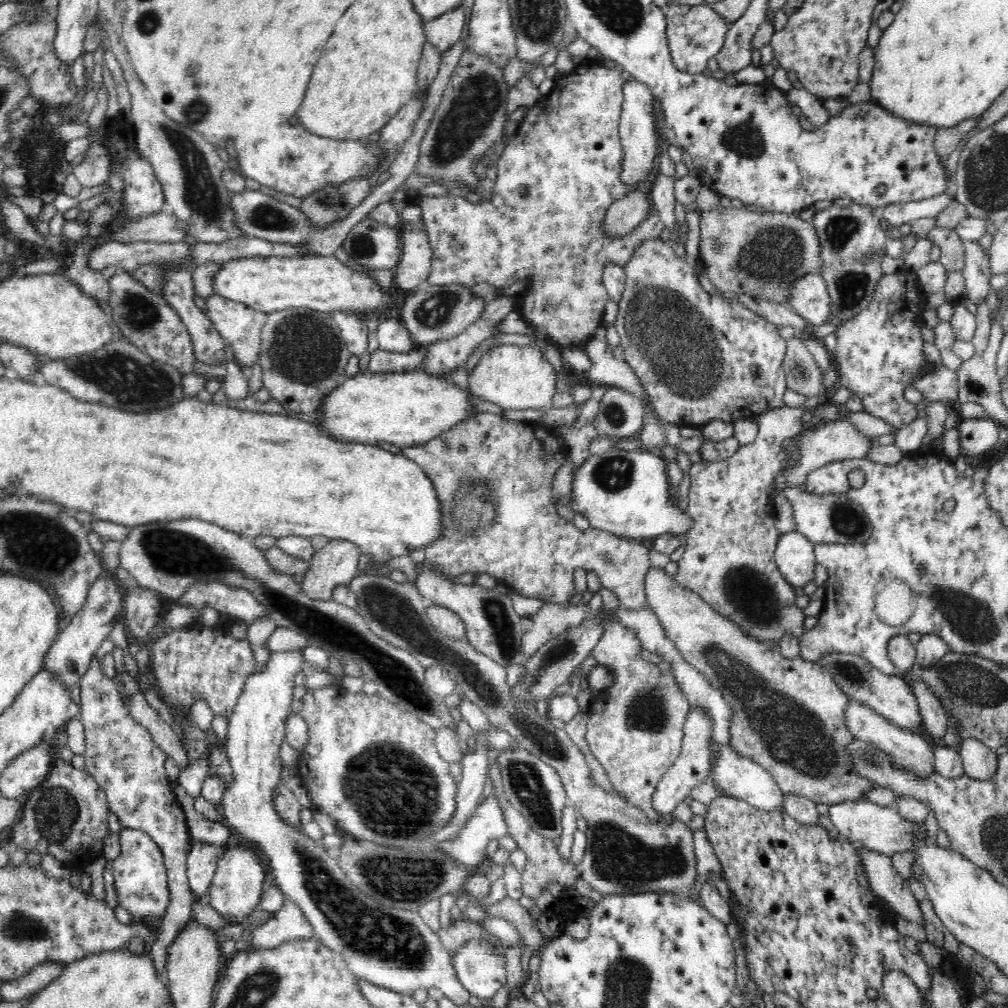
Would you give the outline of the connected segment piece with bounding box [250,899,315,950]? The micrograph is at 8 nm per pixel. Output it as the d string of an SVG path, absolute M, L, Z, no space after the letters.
M285 899L282 908L273 917L253 930L250 950L274 948L294 939L311 938L314 935L302 909L294 901Z

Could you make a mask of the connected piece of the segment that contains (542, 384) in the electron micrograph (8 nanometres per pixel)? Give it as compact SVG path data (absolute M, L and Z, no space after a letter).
M506 344L491 347L480 358L469 374L469 390L480 399L494 402L503 410L526 410L549 408L556 392L557 374L544 358L542 347Z

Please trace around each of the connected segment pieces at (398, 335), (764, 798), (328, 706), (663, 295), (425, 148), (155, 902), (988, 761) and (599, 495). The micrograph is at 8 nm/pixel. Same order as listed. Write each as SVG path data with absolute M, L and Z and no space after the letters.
M396 319L380 320L377 327L379 348L408 356L418 349L406 327Z
M712 738L709 746L711 746L711 754L714 751L719 751L719 755L717 755L716 759L710 759L710 761L716 760L713 770L714 775L709 775L710 782L714 779L715 784L721 787L725 792L735 798L744 800L744 802L747 802L750 806L758 810L765 810L766 812L778 812L778 810L783 810L784 793L782 789L778 787L774 778L766 772L761 765L758 765L749 758L738 755L738 753L730 747L729 743L726 745L718 745L718 742Z
M343 686L318 687L307 689L307 693L302 697L302 712L299 713L306 720L308 726L308 743L301 751L298 761L297 775L306 786L307 794L311 799L313 808L324 810L336 820L338 831L350 838L369 841L386 847L398 847L400 849L413 848L422 845L424 839L432 834L434 829L442 828L453 817L457 809L455 794L458 784L453 780L446 762L439 756L436 747L436 732L426 723L412 714L402 710L398 705L391 704L379 694L367 695L359 693L349 693Z
M660 237L654 238L654 240L644 240L634 250L634 256L630 258L630 262L624 266L623 270L626 274L626 288L624 294L622 294L622 300L619 302L619 313L615 321L615 329L620 337L619 344L622 345L625 362L636 372L642 387L646 389L652 407L661 420L673 426L691 425L697 428L707 425L712 420L722 420L722 422L730 422L730 424L742 419L757 422L758 416L761 414L785 406L784 392L787 389L787 382L783 372L783 362L786 356L786 341L780 337L779 328L775 324L745 308L729 295L711 296L708 292L705 292L698 281L698 272L694 264L678 257L675 254L673 244L663 242Z
M466 48L458 60L458 64L450 76L449 83L442 95L438 108L434 111L434 118L430 121L426 134L420 143L420 154L415 171L434 180L462 180L477 186L480 179L480 171L473 169L472 164L484 157L484 153L494 145L494 142L502 135L506 112L508 112L509 89L504 79L503 69L494 65L490 57L478 55L470 48Z
M123 827L119 832L121 854L112 865L118 904L134 915L136 922L158 928L169 903L167 868L163 853L140 829Z
M965 740L957 749L964 765L965 776L974 780L990 781L996 775L999 756L980 740Z
M612 447L607 452L590 454L578 468L572 470L570 495L574 501L568 508L571 508L575 514L585 516L589 520L590 526L616 536L634 538L650 544L658 536L666 536L666 534L673 537L682 536L692 528L692 518L687 512L682 511L679 502L673 495L666 474L666 459L659 453L626 451Z

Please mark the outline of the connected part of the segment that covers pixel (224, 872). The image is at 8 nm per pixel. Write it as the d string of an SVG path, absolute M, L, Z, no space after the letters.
M248 845L223 850L208 890L209 905L226 917L231 924L239 924L257 908L263 893L264 878L266 878L266 868L264 868L262 860L252 850L249 850Z

